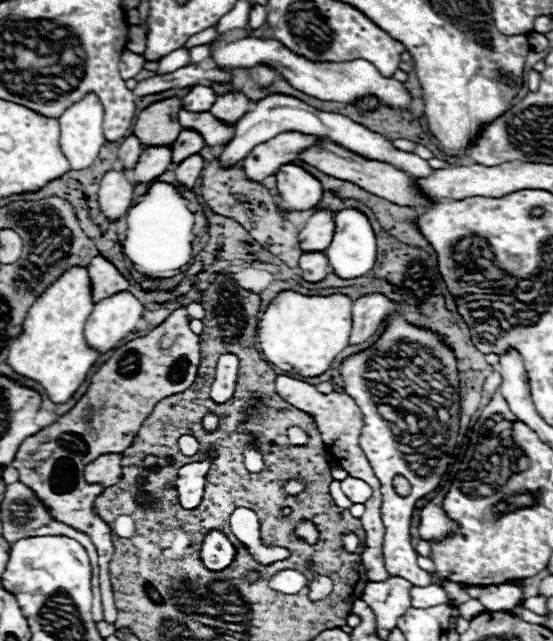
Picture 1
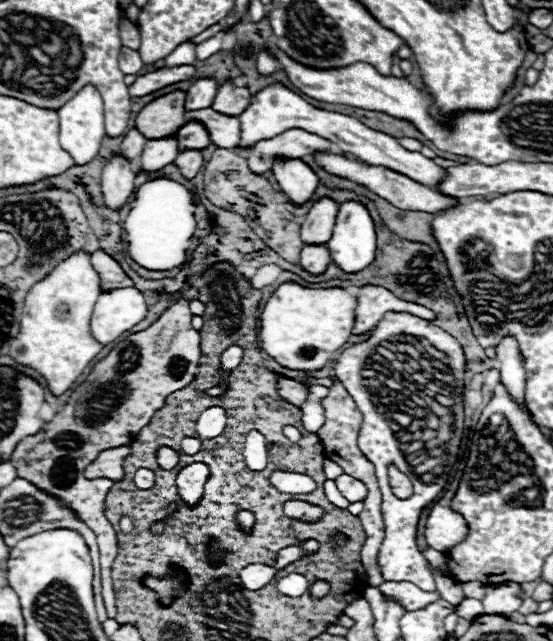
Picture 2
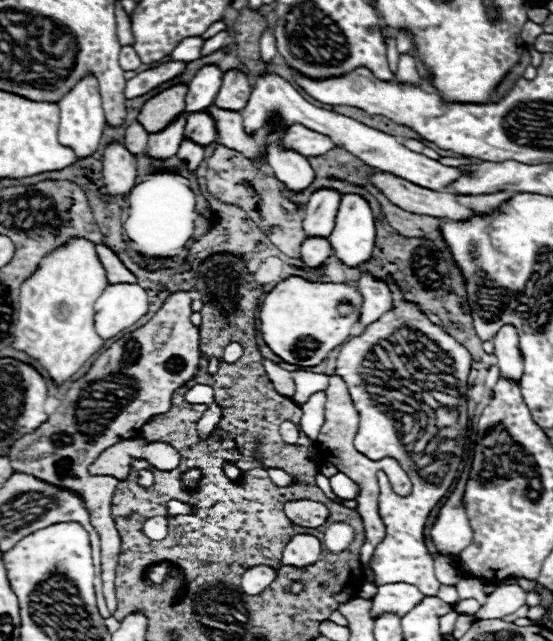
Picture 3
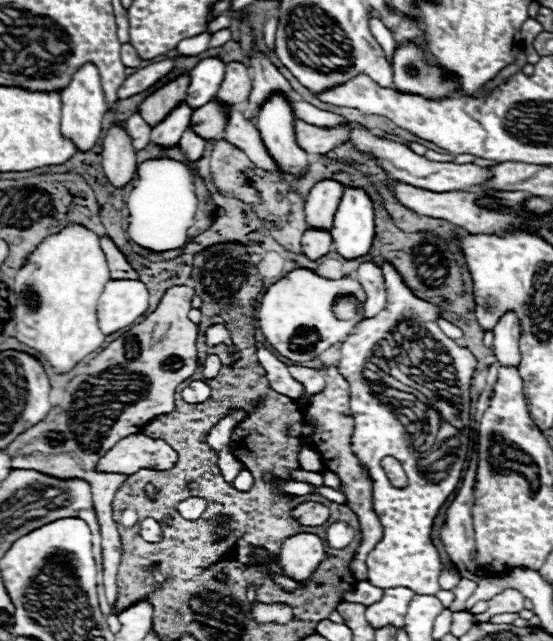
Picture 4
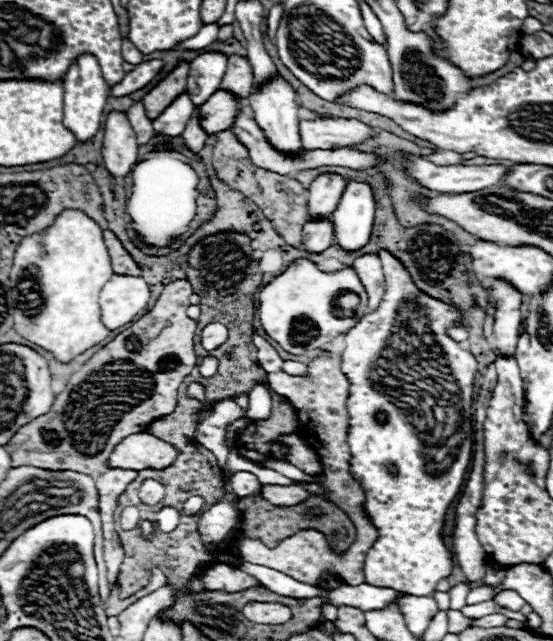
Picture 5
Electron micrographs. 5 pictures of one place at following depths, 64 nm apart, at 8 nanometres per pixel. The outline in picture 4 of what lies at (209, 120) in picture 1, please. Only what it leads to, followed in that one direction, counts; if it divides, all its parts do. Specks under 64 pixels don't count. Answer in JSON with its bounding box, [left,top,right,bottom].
[224,110,280,172]

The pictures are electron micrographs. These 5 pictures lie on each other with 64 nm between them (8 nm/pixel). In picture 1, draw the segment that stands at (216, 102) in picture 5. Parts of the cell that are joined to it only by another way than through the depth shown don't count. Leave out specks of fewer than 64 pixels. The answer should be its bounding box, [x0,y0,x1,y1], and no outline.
[172,130,206,164]

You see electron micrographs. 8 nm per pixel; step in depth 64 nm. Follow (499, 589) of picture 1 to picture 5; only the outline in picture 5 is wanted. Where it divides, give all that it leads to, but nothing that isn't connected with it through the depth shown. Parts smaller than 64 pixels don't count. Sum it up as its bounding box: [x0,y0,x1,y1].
[494,592,526,611]

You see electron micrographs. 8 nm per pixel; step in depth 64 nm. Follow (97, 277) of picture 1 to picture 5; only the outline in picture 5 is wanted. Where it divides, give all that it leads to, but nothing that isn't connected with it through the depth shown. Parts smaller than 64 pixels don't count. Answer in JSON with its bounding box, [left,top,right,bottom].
[104,230,142,276]

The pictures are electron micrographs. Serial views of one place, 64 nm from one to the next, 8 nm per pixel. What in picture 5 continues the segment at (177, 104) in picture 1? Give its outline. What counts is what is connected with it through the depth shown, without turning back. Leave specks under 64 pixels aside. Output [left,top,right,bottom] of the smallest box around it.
[144,62,188,118]

